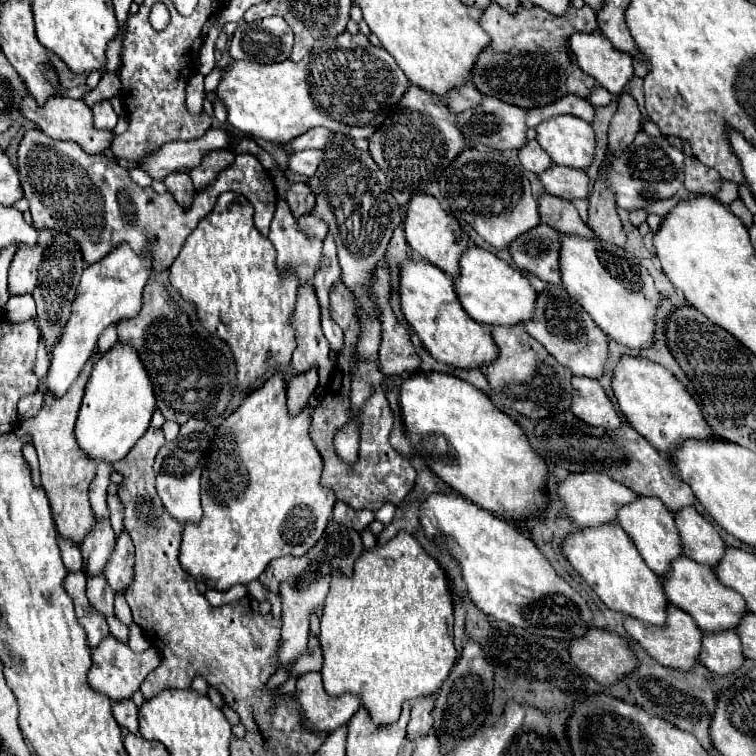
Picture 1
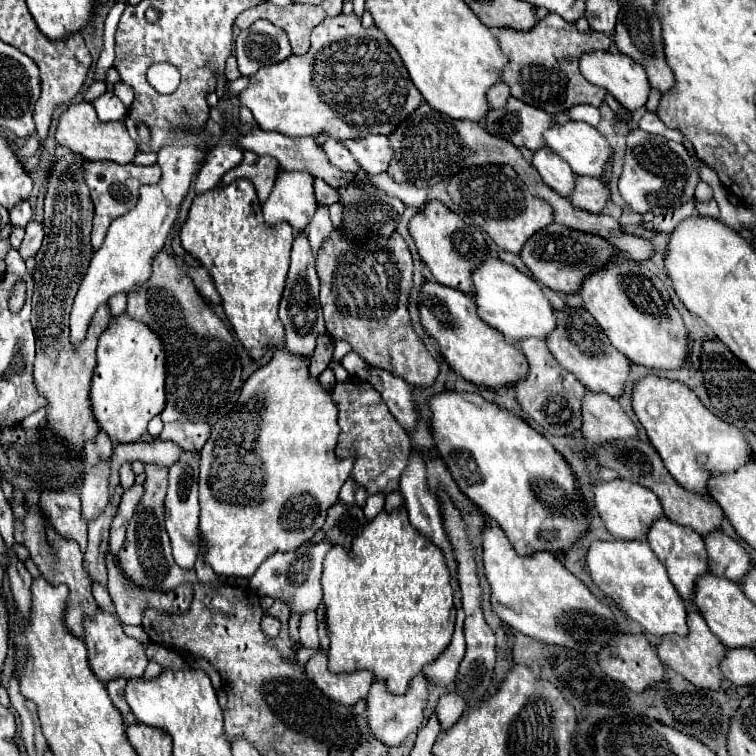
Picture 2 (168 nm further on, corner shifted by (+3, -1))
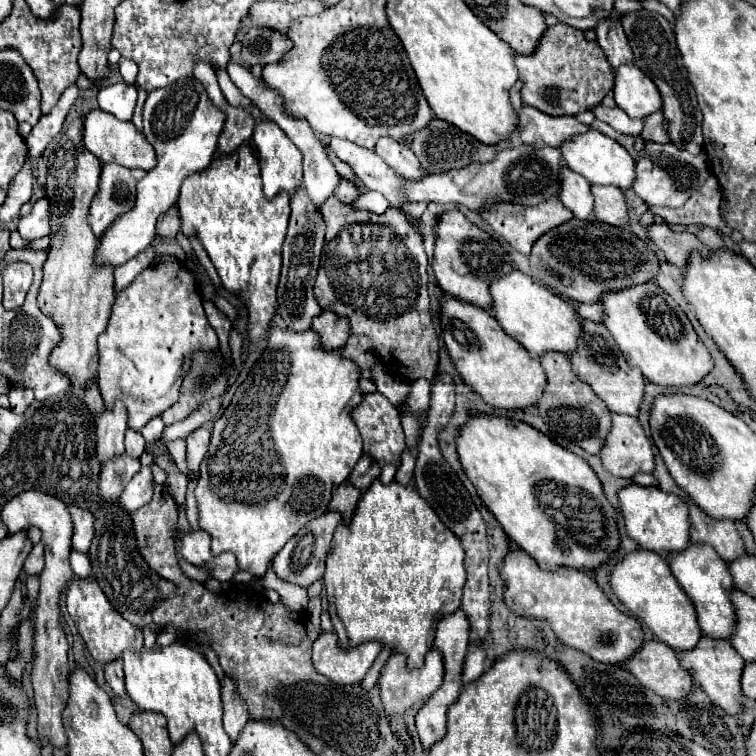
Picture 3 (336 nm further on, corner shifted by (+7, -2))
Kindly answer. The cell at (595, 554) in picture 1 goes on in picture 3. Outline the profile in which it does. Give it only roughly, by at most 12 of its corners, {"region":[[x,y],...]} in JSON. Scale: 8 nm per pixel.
{"region":[[650,550],[610,574],[624,606],[674,650],[702,638],[692,600]]}

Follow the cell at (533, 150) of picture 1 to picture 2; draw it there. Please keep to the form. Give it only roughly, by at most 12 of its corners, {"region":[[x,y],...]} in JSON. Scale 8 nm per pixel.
{"region":[[550,147],[532,155],[546,185],[562,197],[574,187],[574,171]]}

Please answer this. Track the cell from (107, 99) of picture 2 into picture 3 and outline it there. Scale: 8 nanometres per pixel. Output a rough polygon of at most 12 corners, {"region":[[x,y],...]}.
{"region":[[130,84],[104,86],[98,104],[118,120],[132,120],[138,92]]}

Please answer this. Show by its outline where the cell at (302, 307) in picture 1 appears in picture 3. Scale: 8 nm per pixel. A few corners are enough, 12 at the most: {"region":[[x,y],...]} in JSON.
{"region":[[290,198],[278,306],[294,332],[322,312],[312,288],[324,246],[322,212]]}

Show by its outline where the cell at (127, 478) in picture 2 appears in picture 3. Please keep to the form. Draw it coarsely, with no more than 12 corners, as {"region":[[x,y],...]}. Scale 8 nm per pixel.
{"region":[[126,430],[126,450],[140,456],[146,448],[142,434]]}

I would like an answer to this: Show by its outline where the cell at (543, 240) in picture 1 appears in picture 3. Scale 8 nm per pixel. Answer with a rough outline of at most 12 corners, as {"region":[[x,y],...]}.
{"region":[[578,220],[540,236],[530,276],[574,302],[646,284],[656,250]]}

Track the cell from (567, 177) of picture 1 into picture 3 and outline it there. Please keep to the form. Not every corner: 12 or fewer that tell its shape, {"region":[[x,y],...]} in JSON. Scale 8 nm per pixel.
{"region":[[592,186],[596,218],[628,226],[626,198],[616,186]]}

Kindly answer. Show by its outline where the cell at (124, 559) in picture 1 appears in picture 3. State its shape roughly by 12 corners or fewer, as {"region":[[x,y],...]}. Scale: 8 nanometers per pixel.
{"region":[[142,466],[122,492],[120,506],[134,514],[154,494],[152,466]]}

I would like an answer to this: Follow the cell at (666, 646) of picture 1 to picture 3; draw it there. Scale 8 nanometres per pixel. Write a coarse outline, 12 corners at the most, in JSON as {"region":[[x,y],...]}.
{"region":[[702,636],[676,652],[712,704],[744,710],[744,658],[730,642]]}

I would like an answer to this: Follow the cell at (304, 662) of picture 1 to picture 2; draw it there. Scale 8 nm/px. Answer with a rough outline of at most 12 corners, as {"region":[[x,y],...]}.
{"region":[[316,613],[302,617],[302,649],[320,651]]}

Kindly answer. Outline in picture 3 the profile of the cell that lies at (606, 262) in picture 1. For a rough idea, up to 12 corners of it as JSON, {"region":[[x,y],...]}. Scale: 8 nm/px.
{"region":[[658,284],[604,294],[604,326],[660,386],[694,386],[714,362]]}

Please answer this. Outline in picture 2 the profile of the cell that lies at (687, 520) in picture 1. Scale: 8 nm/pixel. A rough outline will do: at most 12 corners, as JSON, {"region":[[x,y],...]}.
{"region":[[720,531],[702,539],[710,573],[738,583],[748,553]]}

